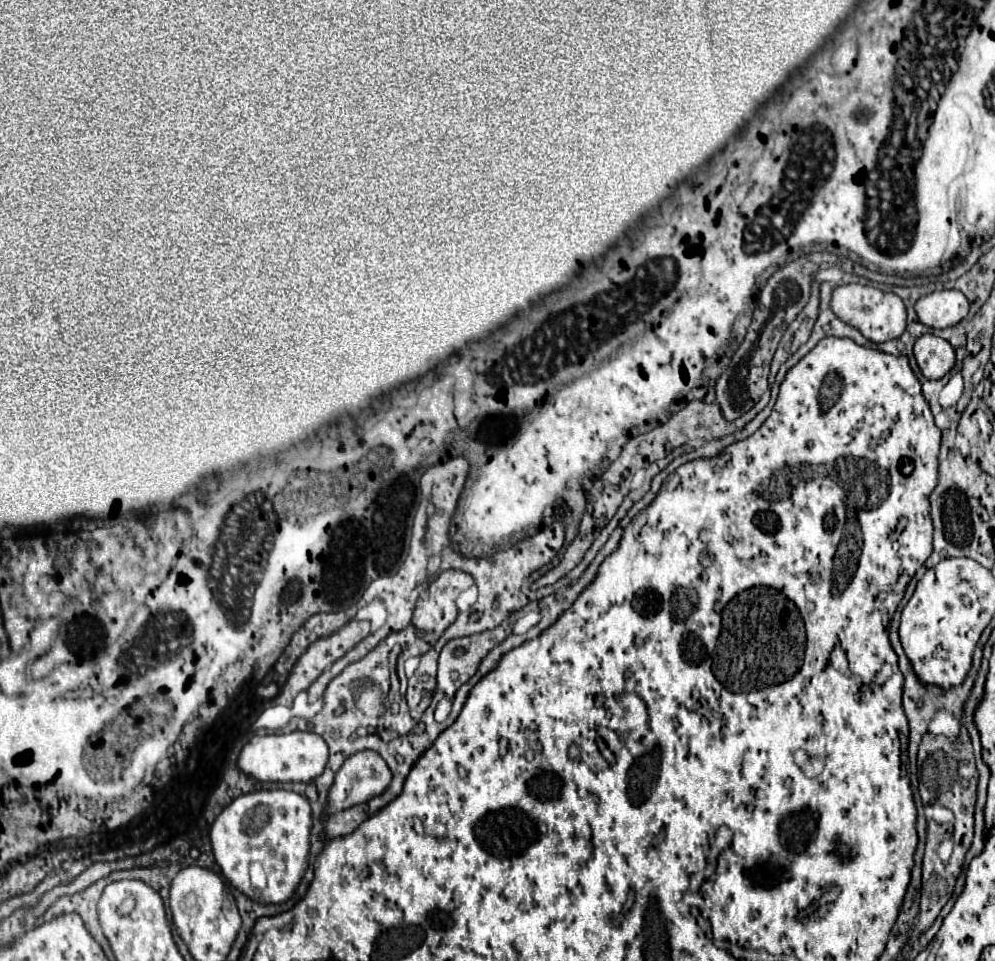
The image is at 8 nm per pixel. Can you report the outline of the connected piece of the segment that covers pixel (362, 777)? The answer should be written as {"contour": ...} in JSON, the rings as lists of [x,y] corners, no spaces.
{"contour":[[[363,750],[363,752],[357,752],[353,756],[349,756],[345,760],[345,764],[339,768],[339,772],[335,772],[335,782],[329,790],[329,797],[326,806],[326,813],[328,816],[339,812],[339,810],[345,810],[345,808],[351,808],[351,806],[357,806],[357,804],[365,804],[369,802],[371,798],[383,794],[387,790],[387,786],[391,784],[391,770],[387,766],[387,762],[373,750]]]}

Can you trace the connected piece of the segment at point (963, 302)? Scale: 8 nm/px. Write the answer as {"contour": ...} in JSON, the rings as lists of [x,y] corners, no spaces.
{"contour":[[[937,290],[917,300],[915,312],[925,326],[949,328],[967,316],[969,300],[959,290]]]}

